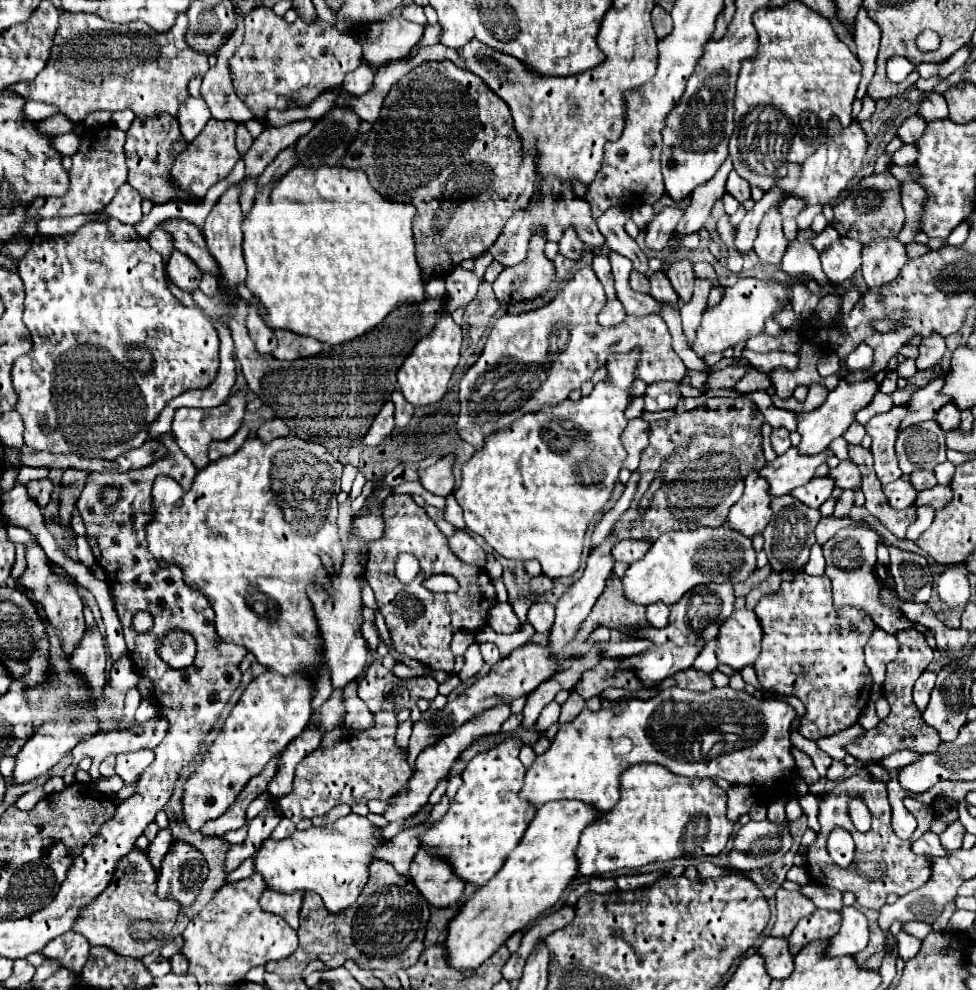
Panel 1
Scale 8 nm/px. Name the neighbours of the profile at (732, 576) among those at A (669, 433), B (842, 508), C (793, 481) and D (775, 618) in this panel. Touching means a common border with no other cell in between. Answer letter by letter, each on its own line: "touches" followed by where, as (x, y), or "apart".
A: touches (687, 529)
B: apart
C: apart
D: apart

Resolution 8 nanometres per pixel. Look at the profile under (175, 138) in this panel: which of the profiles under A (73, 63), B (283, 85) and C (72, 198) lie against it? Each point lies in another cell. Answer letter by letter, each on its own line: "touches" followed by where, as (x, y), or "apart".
A: touches (146, 114)
B: apart
C: touches (125, 158)

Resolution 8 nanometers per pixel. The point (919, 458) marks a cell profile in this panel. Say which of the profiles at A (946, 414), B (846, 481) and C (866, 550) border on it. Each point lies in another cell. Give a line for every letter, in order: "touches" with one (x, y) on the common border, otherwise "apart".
A: touches (939, 426)
B: apart
C: apart

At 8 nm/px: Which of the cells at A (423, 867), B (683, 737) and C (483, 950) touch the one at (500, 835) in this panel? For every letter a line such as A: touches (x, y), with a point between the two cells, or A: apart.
A: touches (443, 862)
B: touches (520, 789)
C: touches (510, 851)

